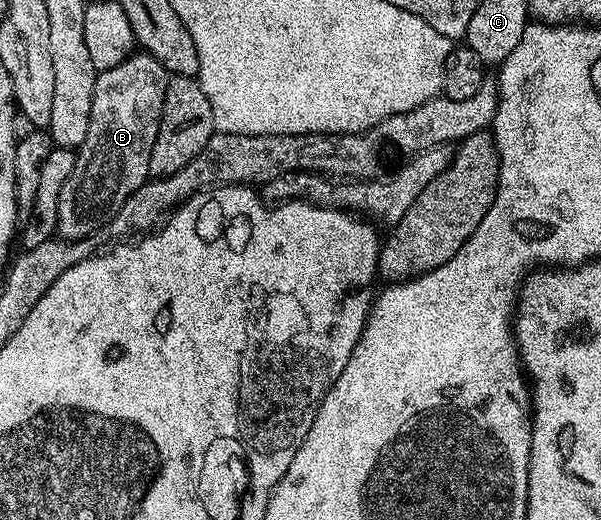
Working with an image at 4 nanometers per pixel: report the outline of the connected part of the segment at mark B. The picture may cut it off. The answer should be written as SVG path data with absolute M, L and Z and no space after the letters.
M134 52L123 60L123 64L115 64L115 68L102 70L98 73L95 92L91 100L91 124L87 124L87 140L83 140L83 144L76 151L77 159L75 160L75 168L71 168L71 176L67 176L67 184L63 184L63 192L59 192L57 234L62 239L87 238L90 234L94 234L96 230L100 230L105 223L117 215L119 208L127 200L127 196L134 194L150 177L149 161L151 160L151 148L155 148L155 136L159 136L159 120L163 112L163 96L167 92L167 84L169 83L170 77L171 75L163 68L163 64L159 64L159 60L155 60L155 56L144 52Z

